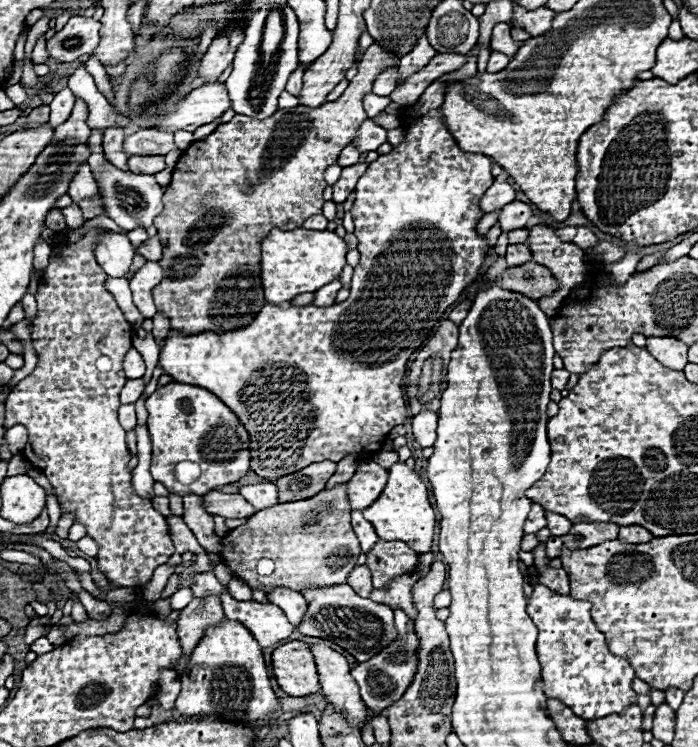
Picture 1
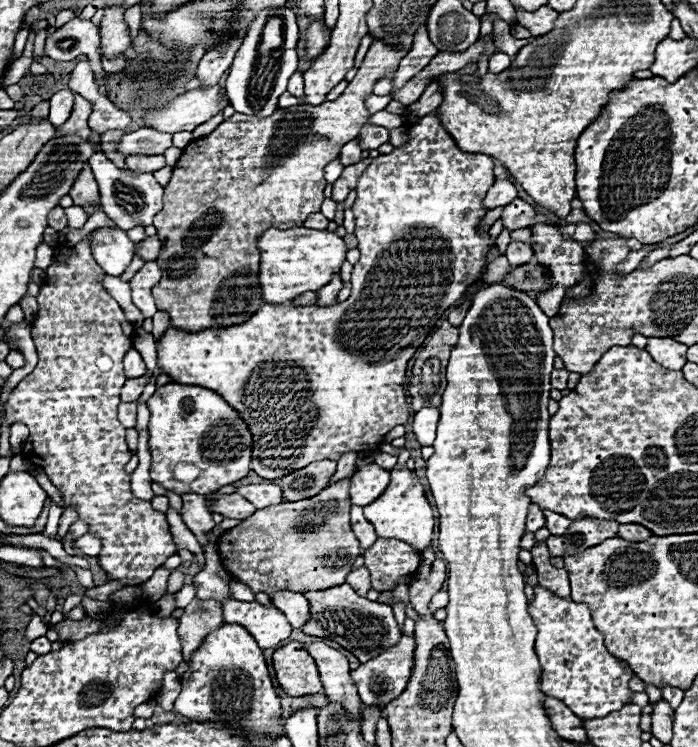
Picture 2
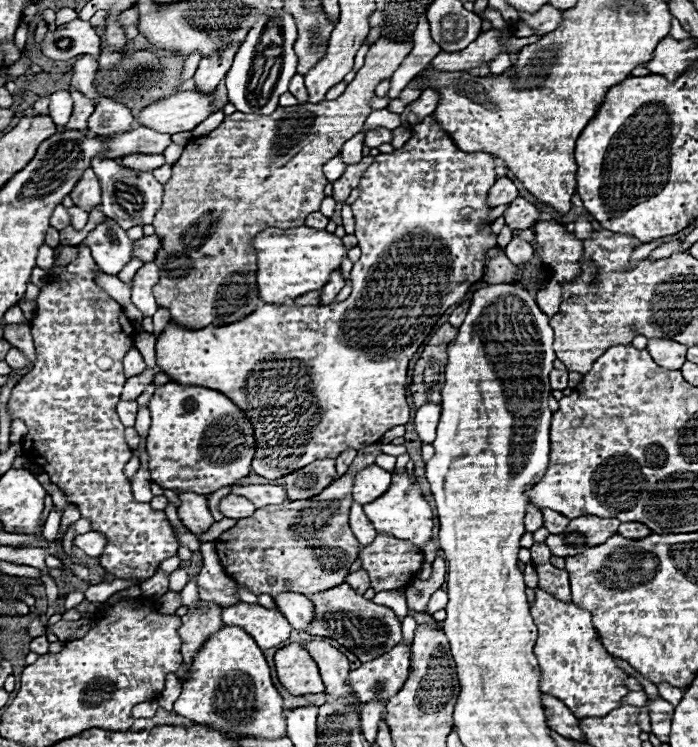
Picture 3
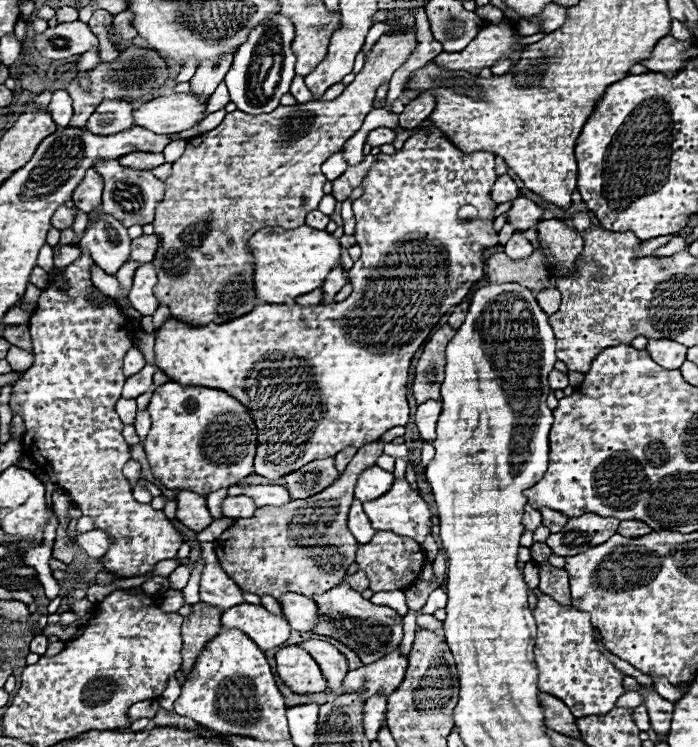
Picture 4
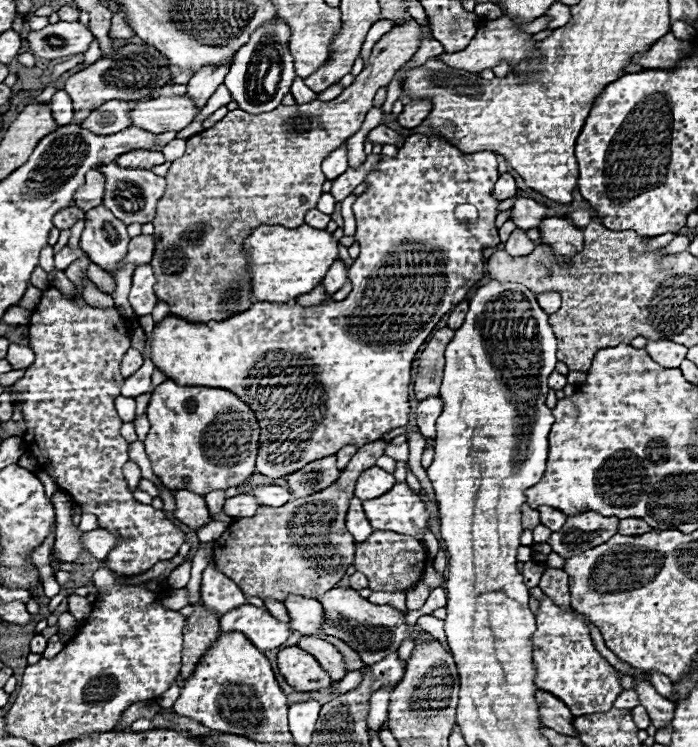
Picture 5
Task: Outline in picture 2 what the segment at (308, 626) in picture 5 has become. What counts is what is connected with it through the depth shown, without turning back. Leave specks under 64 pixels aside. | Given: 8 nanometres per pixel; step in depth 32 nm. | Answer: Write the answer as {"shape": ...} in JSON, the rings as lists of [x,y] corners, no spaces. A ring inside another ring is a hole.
{"shape":[[[278,590],[274,594],[270,594],[270,600],[276,608],[280,608],[288,622],[294,628],[302,628],[304,620],[308,620],[308,612],[310,612],[310,604],[308,600],[300,594],[300,592],[290,592],[290,590]]]}

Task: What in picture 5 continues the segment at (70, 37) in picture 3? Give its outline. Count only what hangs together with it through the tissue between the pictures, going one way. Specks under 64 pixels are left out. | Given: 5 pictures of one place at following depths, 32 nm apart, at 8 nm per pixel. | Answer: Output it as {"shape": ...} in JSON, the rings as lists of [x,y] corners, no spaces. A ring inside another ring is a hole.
{"shape":[[[58,22],[48,24],[40,32],[30,32],[26,40],[36,56],[56,60],[86,52],[94,42],[94,36],[80,22]]]}

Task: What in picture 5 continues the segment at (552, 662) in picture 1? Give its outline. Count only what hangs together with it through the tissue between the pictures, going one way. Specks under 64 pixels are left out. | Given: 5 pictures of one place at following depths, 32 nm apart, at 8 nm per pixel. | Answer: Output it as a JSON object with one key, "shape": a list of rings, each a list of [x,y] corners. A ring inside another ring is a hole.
{"shape":[[[544,596],[536,612],[536,624],[538,630],[532,636],[536,686],[562,700],[574,716],[608,712],[624,688],[620,686],[620,674],[596,650],[588,628],[588,616],[576,610],[568,612]]]}

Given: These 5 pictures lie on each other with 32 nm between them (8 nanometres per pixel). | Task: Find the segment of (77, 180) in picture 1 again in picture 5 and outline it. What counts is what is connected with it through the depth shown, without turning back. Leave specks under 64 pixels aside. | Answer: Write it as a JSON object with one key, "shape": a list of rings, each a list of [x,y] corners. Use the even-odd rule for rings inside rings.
{"shape":[[[90,170],[86,174],[86,182],[74,194],[74,204],[84,212],[88,212],[102,204],[102,194],[104,194],[104,176],[98,170]]]}

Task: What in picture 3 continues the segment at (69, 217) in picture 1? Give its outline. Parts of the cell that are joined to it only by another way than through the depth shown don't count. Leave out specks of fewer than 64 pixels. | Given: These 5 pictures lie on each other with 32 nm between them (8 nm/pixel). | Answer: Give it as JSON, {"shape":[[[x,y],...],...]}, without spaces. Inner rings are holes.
{"shape":[[[78,206],[68,208],[68,214],[70,214],[70,226],[74,226],[76,230],[82,230],[84,224],[88,222],[88,212],[84,212],[84,210],[78,208]]]}

